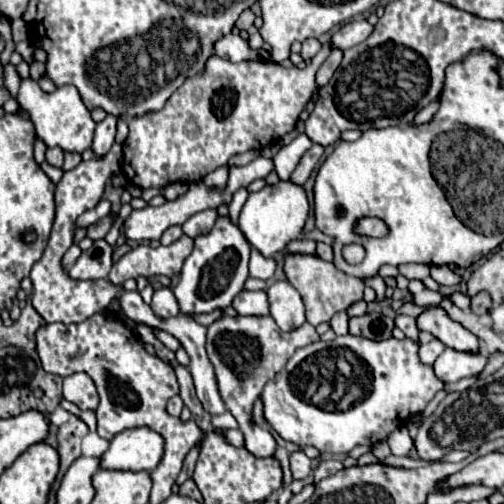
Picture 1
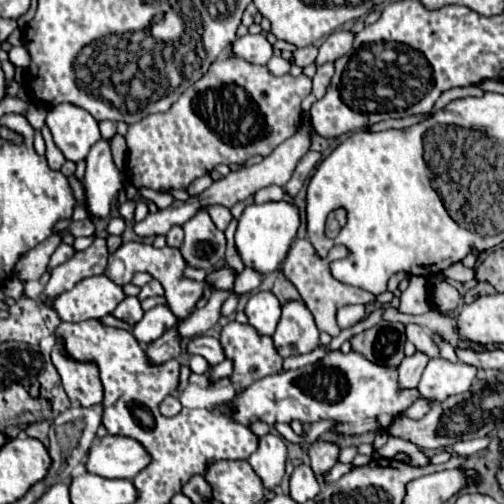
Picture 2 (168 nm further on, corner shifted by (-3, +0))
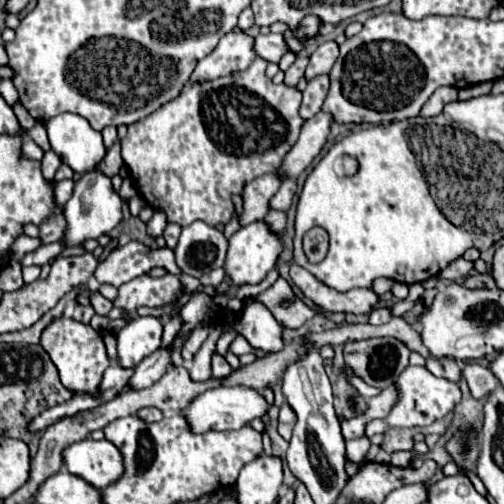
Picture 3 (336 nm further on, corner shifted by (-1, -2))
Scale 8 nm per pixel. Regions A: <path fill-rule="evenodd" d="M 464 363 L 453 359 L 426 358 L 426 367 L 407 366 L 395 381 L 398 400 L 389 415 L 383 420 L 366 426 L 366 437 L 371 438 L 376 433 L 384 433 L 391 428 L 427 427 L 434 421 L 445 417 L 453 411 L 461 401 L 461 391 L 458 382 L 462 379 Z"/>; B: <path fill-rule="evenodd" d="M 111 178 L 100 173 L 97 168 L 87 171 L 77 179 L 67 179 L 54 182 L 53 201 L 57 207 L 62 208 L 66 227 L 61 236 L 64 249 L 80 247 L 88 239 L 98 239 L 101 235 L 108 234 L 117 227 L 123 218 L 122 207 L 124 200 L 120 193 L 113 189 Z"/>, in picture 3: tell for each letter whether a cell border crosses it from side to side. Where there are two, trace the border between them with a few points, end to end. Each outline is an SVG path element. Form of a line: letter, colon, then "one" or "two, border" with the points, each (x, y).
A: two, border (426, 367), (436, 376), (457, 383)
B: two, border (74, 180), (72, 193), (62, 205), (62, 208)

